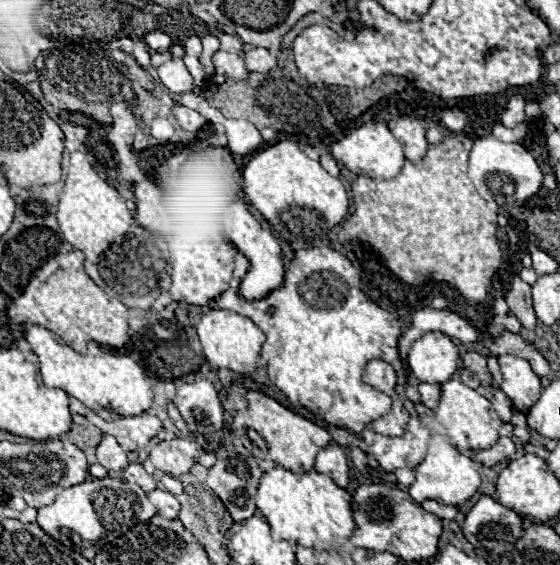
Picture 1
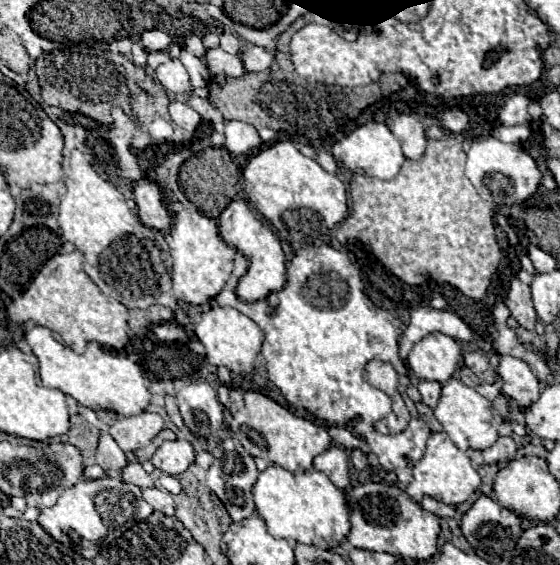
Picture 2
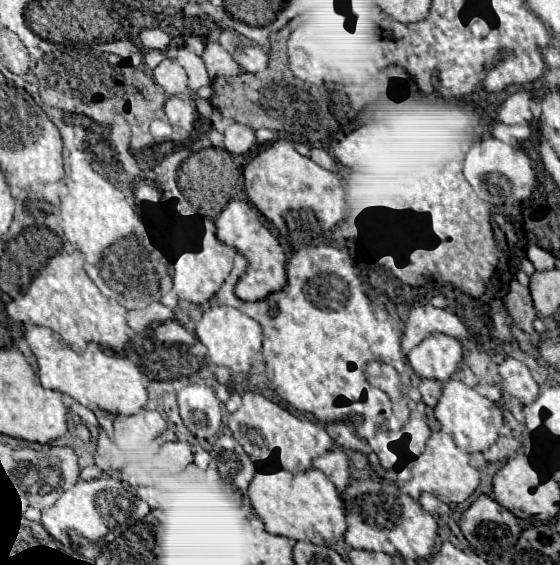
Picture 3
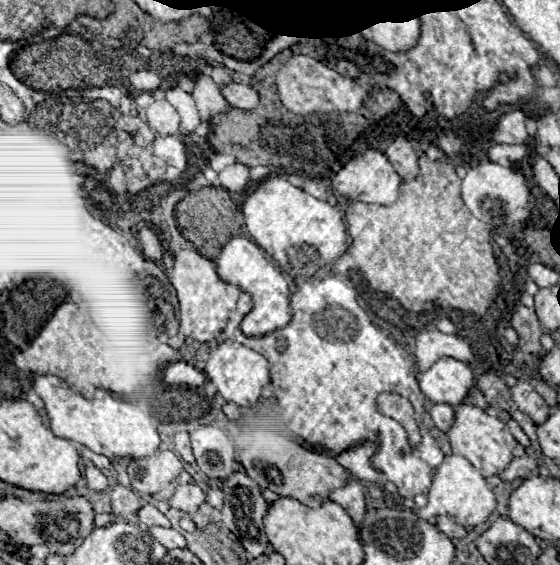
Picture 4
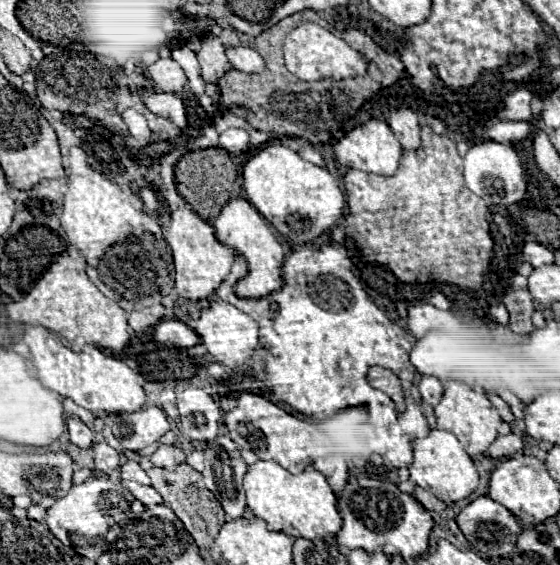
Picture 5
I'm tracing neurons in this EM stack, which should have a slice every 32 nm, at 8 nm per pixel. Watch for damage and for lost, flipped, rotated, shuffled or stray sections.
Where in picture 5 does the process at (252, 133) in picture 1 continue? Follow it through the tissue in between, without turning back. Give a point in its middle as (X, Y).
(235, 140)

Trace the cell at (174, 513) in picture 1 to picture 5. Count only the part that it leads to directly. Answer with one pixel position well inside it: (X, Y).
(149, 497)

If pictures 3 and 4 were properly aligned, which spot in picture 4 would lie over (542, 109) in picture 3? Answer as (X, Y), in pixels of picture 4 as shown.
(537, 128)

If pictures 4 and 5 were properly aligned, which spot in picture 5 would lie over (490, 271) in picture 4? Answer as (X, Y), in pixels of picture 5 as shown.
(486, 249)

